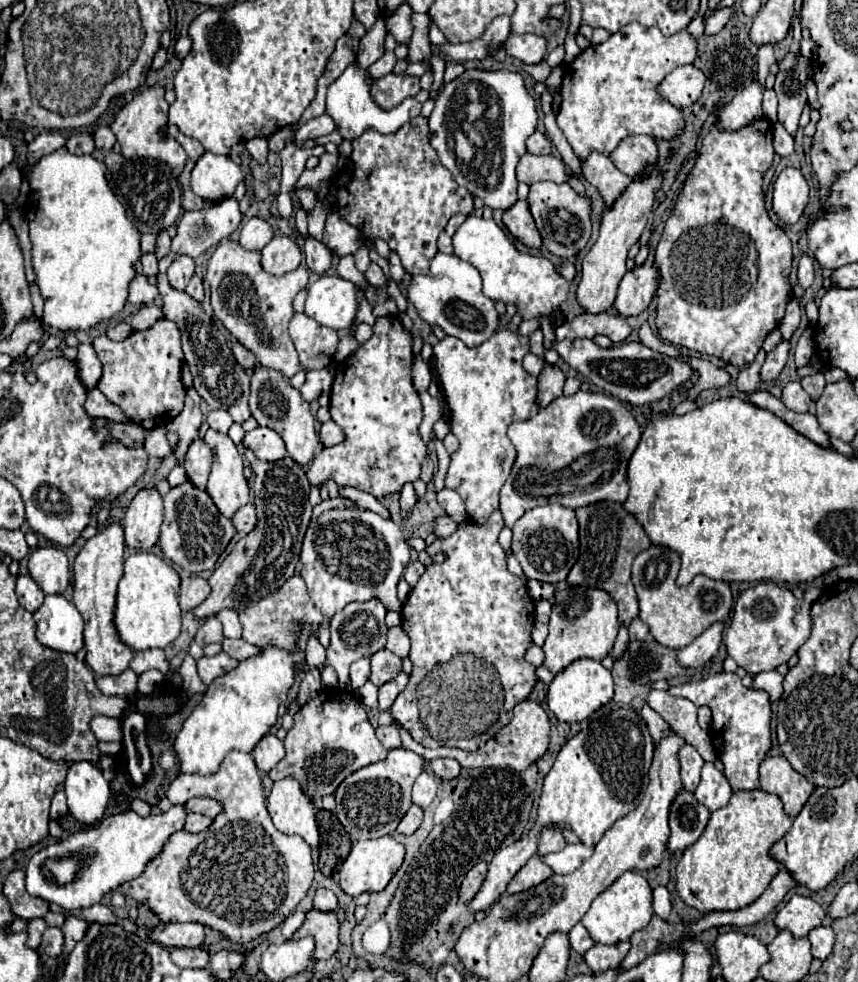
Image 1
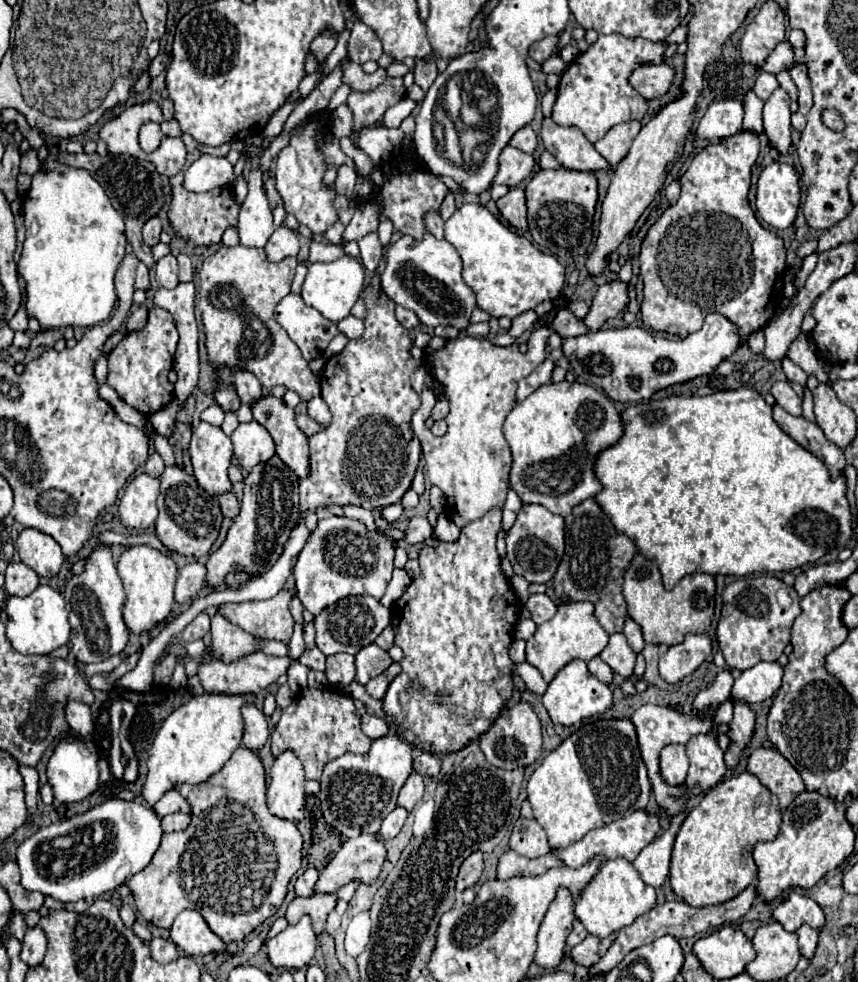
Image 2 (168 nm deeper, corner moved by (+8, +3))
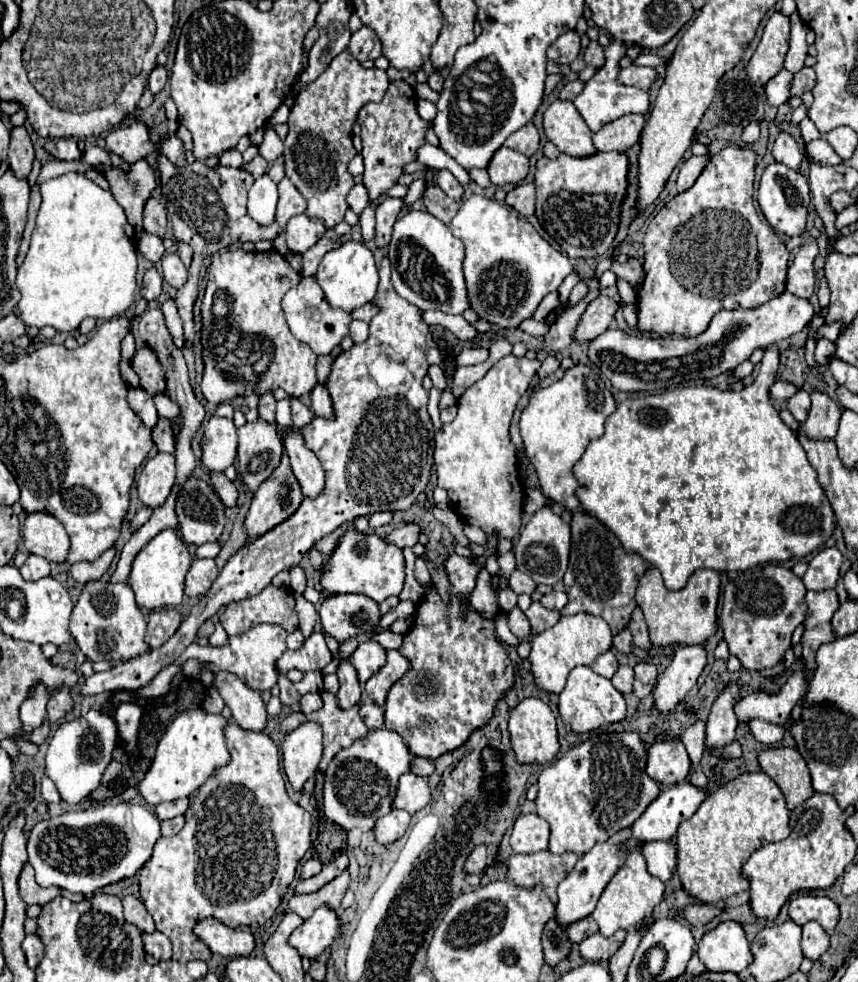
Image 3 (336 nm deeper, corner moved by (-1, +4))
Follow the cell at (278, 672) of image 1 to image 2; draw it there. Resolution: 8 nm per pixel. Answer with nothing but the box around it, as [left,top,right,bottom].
[142,694,254,806]

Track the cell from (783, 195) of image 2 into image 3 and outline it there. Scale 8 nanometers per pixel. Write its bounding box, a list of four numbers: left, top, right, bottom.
[757,161,809,237]

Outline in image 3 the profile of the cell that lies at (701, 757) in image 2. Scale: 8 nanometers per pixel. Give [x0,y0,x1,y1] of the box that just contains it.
[705,683,739,751]

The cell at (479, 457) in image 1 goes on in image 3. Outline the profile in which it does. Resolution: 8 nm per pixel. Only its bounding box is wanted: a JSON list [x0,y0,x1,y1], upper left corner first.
[435,353,539,539]

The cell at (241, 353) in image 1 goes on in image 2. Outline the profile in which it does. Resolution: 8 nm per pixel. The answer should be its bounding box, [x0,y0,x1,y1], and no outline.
[234,372,262,406]

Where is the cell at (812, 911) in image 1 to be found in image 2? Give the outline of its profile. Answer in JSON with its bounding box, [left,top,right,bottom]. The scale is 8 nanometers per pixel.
[774,892,826,932]

